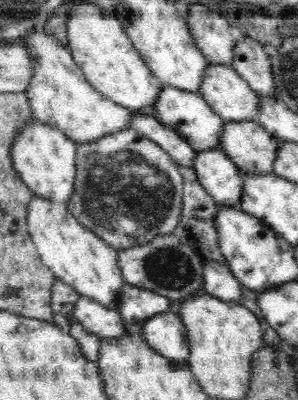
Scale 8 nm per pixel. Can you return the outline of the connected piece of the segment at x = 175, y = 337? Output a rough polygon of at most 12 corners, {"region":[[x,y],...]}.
{"region":[[158,313],[142,323],[146,342],[175,362],[190,354],[178,314]]}

